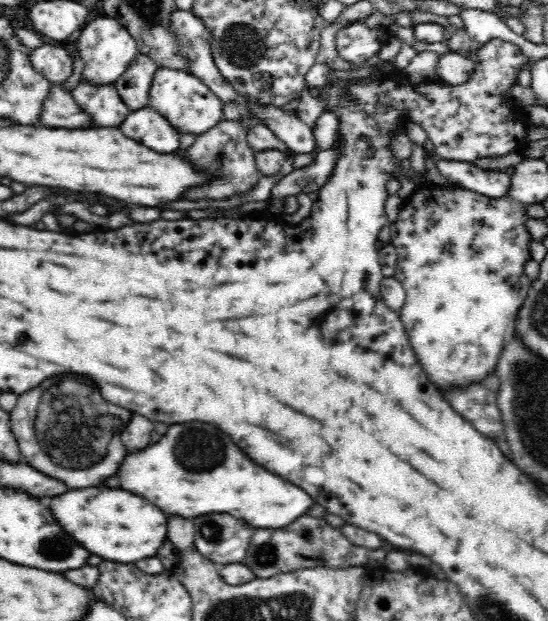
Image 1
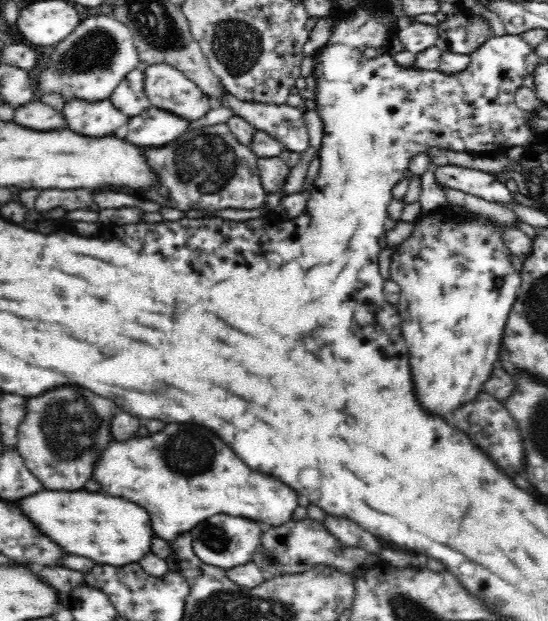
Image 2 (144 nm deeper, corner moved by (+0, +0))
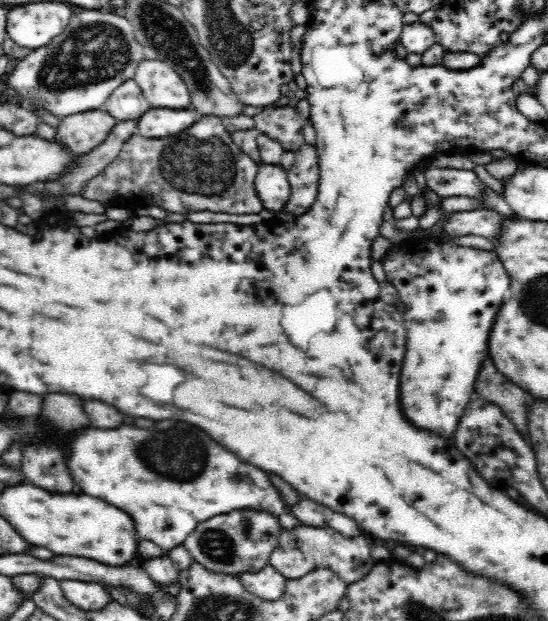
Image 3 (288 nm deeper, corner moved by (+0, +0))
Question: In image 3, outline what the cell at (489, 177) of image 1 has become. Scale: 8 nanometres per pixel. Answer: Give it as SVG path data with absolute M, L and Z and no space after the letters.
M428 168L426 172L428 188L438 194L440 198L456 198L456 196L470 196L478 198L480 188L484 184L478 182L472 170L456 170L456 168Z

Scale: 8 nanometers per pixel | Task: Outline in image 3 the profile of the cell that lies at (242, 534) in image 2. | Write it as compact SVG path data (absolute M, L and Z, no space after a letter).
M242 508L200 522L196 530L186 536L184 546L196 564L202 564L210 572L238 578L240 574L256 574L258 570L270 566L270 558L278 550L280 534L282 526L278 516L268 510Z

